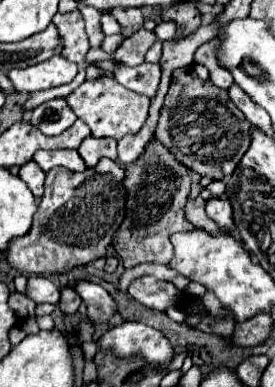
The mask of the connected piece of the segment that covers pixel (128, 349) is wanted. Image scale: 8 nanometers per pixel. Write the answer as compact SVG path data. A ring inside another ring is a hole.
M125 322L103 334L97 344L103 350L113 350L117 356L141 354L149 364L167 366L173 348L169 340L155 328L143 322Z

